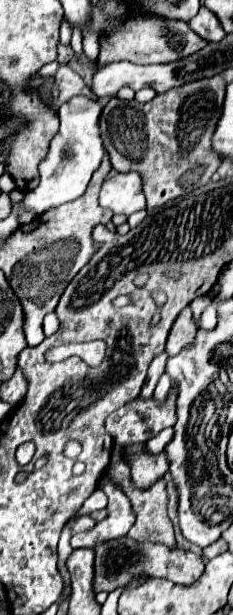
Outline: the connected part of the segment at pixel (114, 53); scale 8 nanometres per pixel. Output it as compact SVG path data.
M131 18L127 22L127 26L123 26L123 30L119 30L117 34L105 38L101 42L101 54L99 54L99 62L101 64L109 64L109 62L117 62L117 60L129 60L133 64L167 64L167 62L175 62L175 60L183 60L195 52L199 52L203 46L207 46L207 42L203 38L199 38L185 22L177 22L177 20L163 20L163 18Z

